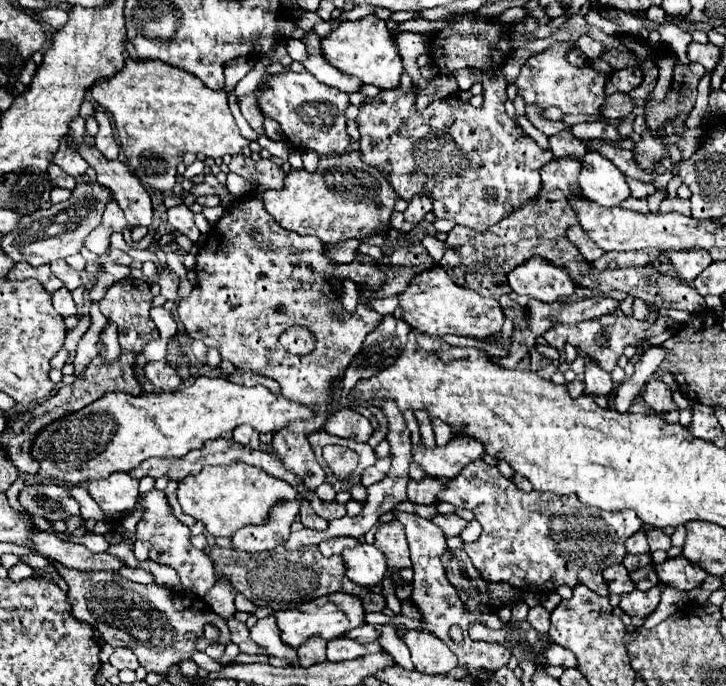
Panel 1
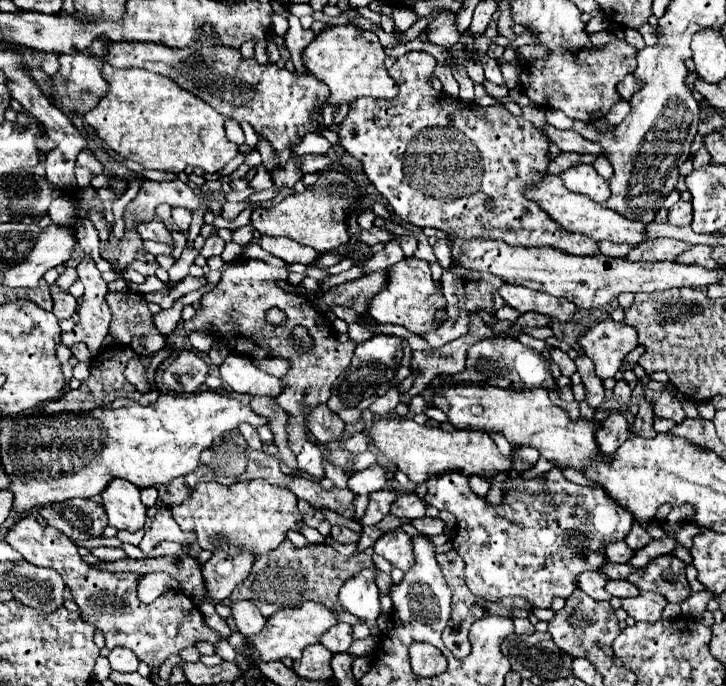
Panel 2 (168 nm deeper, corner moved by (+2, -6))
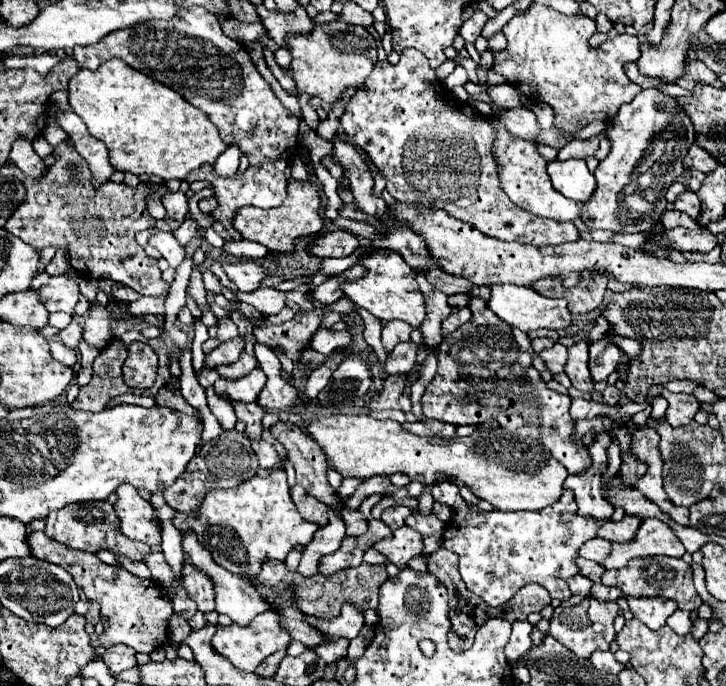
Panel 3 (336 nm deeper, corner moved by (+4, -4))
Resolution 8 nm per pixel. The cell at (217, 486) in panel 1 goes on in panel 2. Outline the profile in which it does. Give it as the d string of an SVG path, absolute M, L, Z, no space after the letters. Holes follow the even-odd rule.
M267 480L233 482L229 486L219 482L199 482L193 496L173 506L171 514L183 530L197 532L197 544L205 550L235 554L239 548L249 548L257 556L277 548L287 532L297 530L297 522L301 522L293 492L273 486Z

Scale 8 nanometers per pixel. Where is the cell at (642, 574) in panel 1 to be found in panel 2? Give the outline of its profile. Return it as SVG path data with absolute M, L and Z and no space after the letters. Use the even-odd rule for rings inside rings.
M611 580L609 582L609 592L611 592L611 596L629 598L629 596L637 596L639 588L635 584L631 584L629 580Z

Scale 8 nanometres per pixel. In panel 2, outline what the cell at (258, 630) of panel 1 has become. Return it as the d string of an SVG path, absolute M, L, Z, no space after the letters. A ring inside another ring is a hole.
M237 602L231 606L231 610L239 632L243 632L245 636L257 636L263 632L267 618L261 616L261 612L257 612L257 606L249 602Z

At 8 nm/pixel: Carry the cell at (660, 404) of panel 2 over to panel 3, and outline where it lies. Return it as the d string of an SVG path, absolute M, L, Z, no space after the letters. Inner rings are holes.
M663 390L663 396L669 402L665 418L675 428L693 422L695 414L701 410L701 402L691 394L673 394L669 390Z

